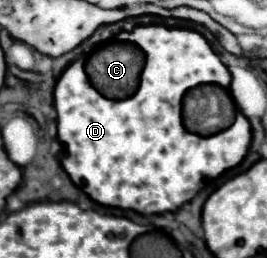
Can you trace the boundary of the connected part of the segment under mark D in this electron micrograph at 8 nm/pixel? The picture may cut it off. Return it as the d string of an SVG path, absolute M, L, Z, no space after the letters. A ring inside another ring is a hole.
M163 25L137 27L129 33L119 33L121 41L135 43L143 49L147 61L141 73L139 89L121 101L103 97L85 77L83 59L73 61L61 75L55 87L55 109L57 109L57 127L61 143L61 165L69 173L71 181L83 189L93 201L119 209L133 209L143 215L177 211L181 205L191 201L209 179L219 177L223 171L237 167L249 151L251 145L251 125L249 121L235 121L229 129L219 131L209 137L191 133L183 125L181 101L187 89L201 83L217 83L229 87L231 73L213 53L203 35L191 29L169 29Z

